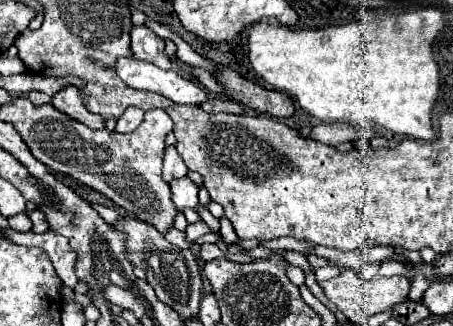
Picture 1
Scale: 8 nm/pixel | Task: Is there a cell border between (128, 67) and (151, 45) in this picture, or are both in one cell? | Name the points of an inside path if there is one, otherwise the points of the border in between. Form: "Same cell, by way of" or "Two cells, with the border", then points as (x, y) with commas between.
Two cells, with the border (133, 57), (142, 59), (144, 62), (149, 62), (150, 64), (158, 66), (158, 68), (163, 68), (164, 70), (173, 70), (179, 73), (186, 73)

